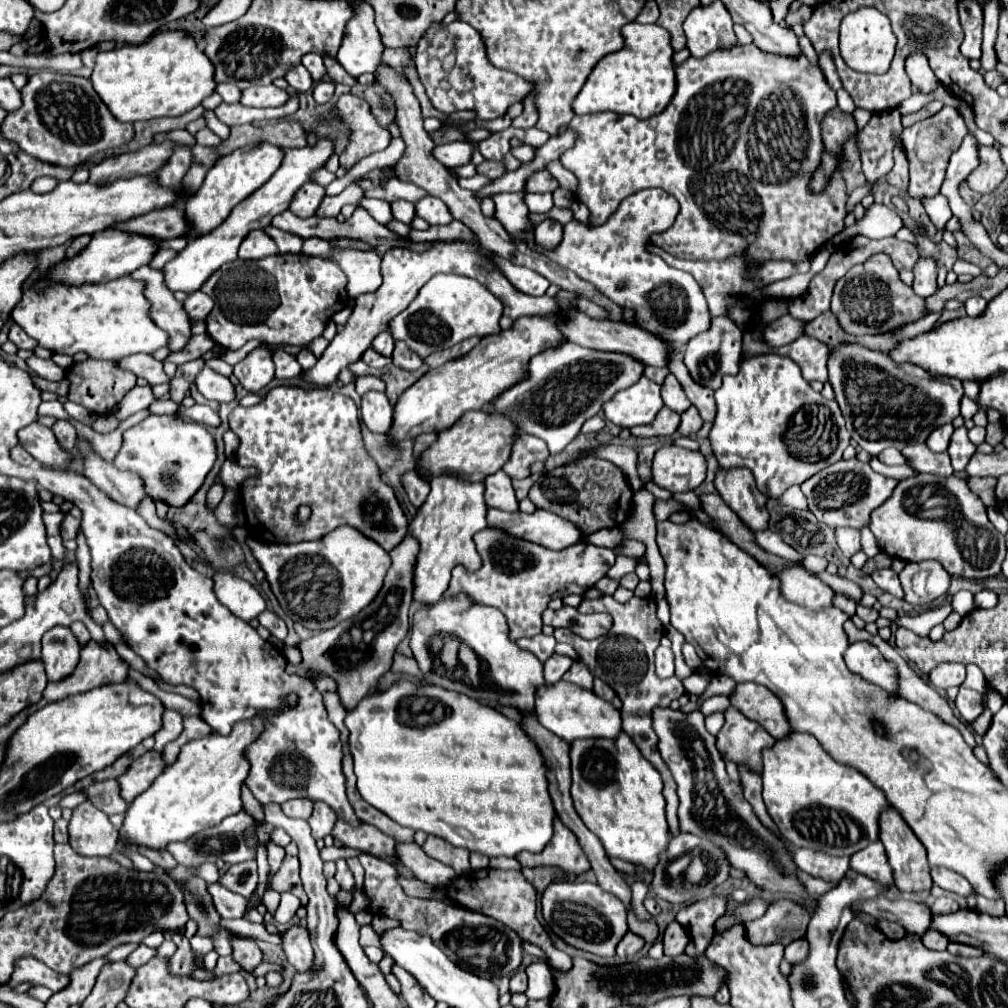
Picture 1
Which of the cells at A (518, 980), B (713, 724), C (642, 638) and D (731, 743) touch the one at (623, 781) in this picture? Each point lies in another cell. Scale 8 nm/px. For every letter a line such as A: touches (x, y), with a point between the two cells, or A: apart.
A: apart
B: apart
C: touches (658, 773)
D: apart

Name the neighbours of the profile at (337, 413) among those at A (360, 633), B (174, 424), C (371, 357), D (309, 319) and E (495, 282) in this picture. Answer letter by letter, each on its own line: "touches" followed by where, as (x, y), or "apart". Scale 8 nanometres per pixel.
A: touches (398, 544)
B: apart
C: apart
D: apart
E: touches (319, 388)

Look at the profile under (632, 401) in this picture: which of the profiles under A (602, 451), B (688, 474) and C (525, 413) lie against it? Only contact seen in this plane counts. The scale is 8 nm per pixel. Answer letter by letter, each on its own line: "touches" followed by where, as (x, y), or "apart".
A: apart
B: apart
C: touches (619, 391)

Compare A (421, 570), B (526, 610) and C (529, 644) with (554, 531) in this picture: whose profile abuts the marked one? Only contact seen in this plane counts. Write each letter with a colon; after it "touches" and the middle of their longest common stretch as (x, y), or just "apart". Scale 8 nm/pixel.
A: touches (485, 517)
B: touches (532, 541)
C: apart

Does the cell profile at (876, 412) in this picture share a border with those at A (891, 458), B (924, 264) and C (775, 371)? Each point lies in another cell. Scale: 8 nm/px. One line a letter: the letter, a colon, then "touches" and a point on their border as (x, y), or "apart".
A: touches (889, 447)
B: apart
C: touches (842, 417)

